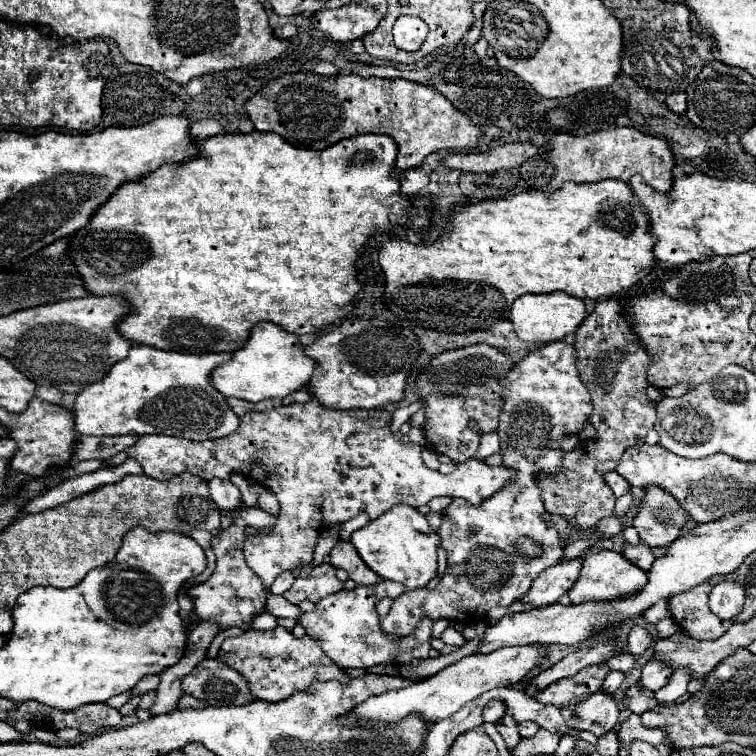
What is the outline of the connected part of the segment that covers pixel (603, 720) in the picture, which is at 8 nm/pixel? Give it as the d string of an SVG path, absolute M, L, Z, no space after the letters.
M595 692L585 702L561 710L565 722L573 730L589 730L597 738L611 732L619 718L617 702L607 692Z

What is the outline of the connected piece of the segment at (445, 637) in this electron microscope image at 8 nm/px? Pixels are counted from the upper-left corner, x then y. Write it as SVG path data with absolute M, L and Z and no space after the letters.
M447 628L443 634L441 634L441 640L449 646L463 646L465 644L465 638L461 632L457 632L455 628Z

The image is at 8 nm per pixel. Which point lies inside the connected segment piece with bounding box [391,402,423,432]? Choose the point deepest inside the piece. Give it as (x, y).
(401, 415)

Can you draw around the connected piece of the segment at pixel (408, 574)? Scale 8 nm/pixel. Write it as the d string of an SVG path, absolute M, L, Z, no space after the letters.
M405 504L393 506L387 514L381 514L377 520L357 530L351 536L351 544L373 572L385 580L401 582L409 590L423 588L437 576L437 550L441 546L441 538L417 508Z

